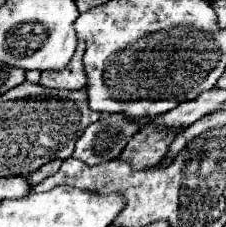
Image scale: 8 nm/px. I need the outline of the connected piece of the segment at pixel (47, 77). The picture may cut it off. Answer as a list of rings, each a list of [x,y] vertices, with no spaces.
[[[83,42],[77,44],[75,56],[63,70],[45,70],[41,72],[41,84],[47,88],[63,88],[63,90],[79,90],[87,84],[87,76],[83,70]]]

